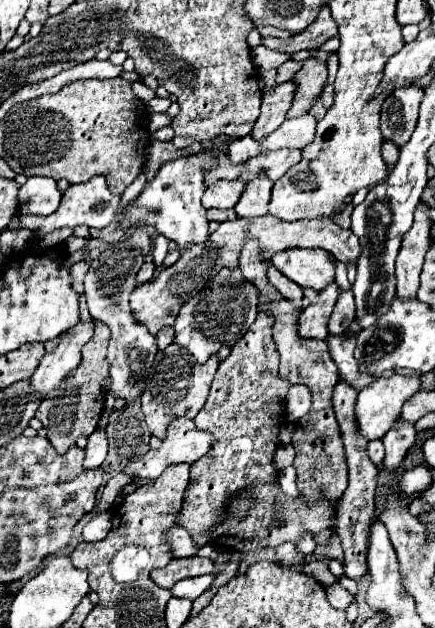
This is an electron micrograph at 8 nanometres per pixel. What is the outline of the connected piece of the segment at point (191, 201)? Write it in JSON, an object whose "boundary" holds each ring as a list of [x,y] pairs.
{"boundary":[[[212,149],[200,155],[182,157],[162,165],[154,181],[146,183],[136,203],[128,209],[128,217],[120,223],[120,227],[126,229],[126,233],[132,233],[136,227],[156,227],[158,233],[174,241],[178,249],[188,249],[196,243],[204,243],[210,231],[208,231],[206,209],[202,205],[202,195],[206,191],[202,175],[218,161],[216,155],[218,151]]]}

